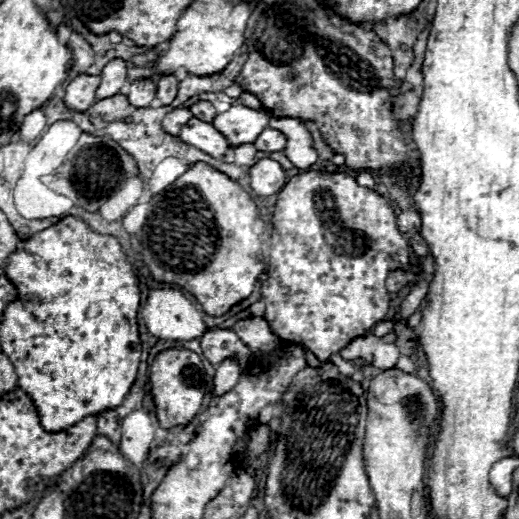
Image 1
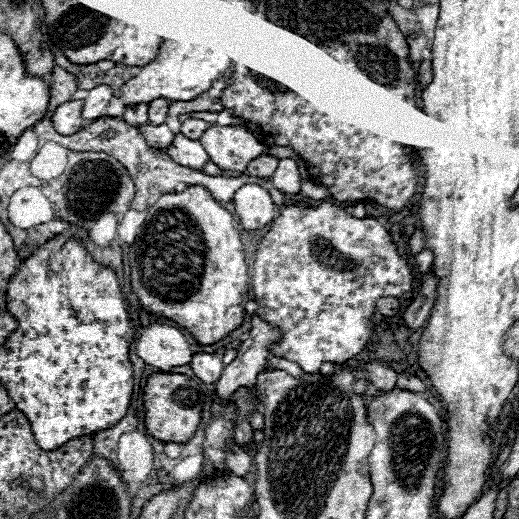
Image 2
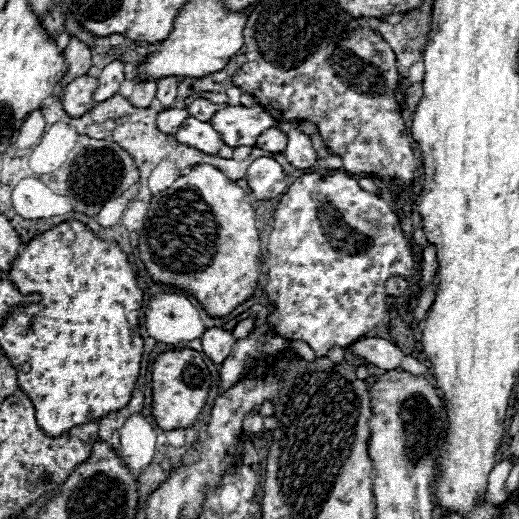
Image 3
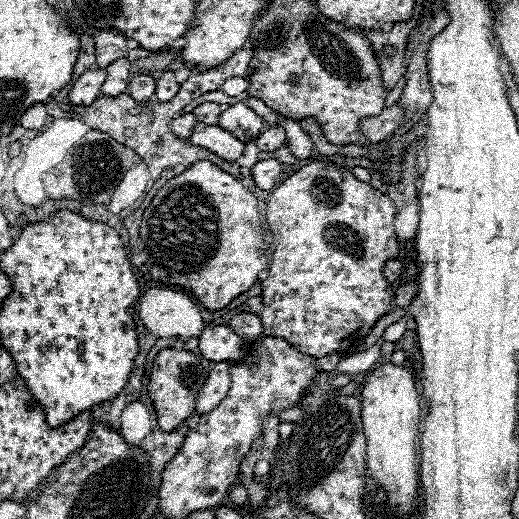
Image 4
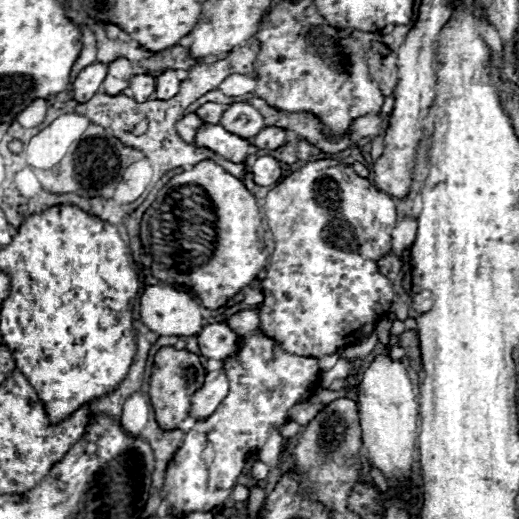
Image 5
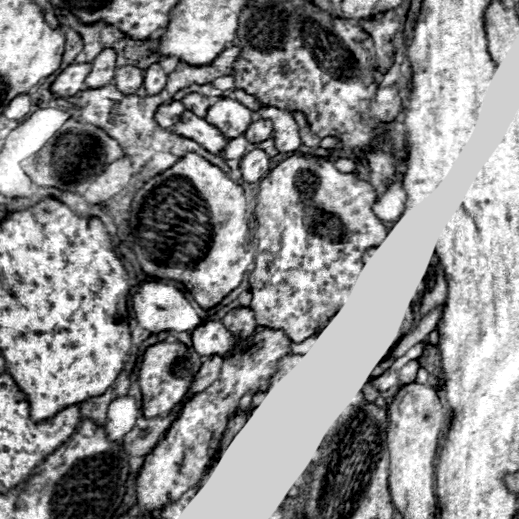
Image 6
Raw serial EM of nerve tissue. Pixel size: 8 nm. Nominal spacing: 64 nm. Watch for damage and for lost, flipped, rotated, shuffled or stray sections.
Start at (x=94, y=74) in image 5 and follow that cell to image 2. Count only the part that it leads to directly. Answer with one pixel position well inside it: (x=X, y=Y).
(x=67, y=121)

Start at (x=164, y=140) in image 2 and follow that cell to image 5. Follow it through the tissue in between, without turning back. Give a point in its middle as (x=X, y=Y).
(x=187, y=125)

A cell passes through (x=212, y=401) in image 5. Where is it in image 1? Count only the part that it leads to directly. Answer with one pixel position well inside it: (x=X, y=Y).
(x=229, y=374)

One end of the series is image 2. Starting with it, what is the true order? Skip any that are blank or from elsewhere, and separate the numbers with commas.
2, 3, 1, 6, 4, 5

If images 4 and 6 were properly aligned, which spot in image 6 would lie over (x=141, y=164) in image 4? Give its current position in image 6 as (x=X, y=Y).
(x=127, y=154)

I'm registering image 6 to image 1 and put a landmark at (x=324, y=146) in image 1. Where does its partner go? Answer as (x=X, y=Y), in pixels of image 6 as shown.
(x=309, y=135)

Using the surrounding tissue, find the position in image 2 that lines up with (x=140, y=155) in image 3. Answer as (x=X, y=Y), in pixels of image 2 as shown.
(x=134, y=168)

